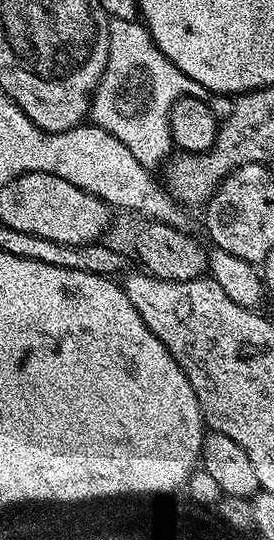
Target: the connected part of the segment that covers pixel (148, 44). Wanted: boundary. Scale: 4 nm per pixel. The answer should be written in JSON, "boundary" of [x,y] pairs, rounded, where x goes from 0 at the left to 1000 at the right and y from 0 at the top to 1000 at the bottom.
{"boundary":[[[401,35],[401,104],[328,187],[325,219],[339,233],[409,246],[409,254],[438,254],[438,261],[482,276],[496,298],[562,313],[573,302],[602,304],[628,285],[620,206],[635,189],[737,174],[726,154],[657,135],[657,128],[584,98],[529,43]]]}

